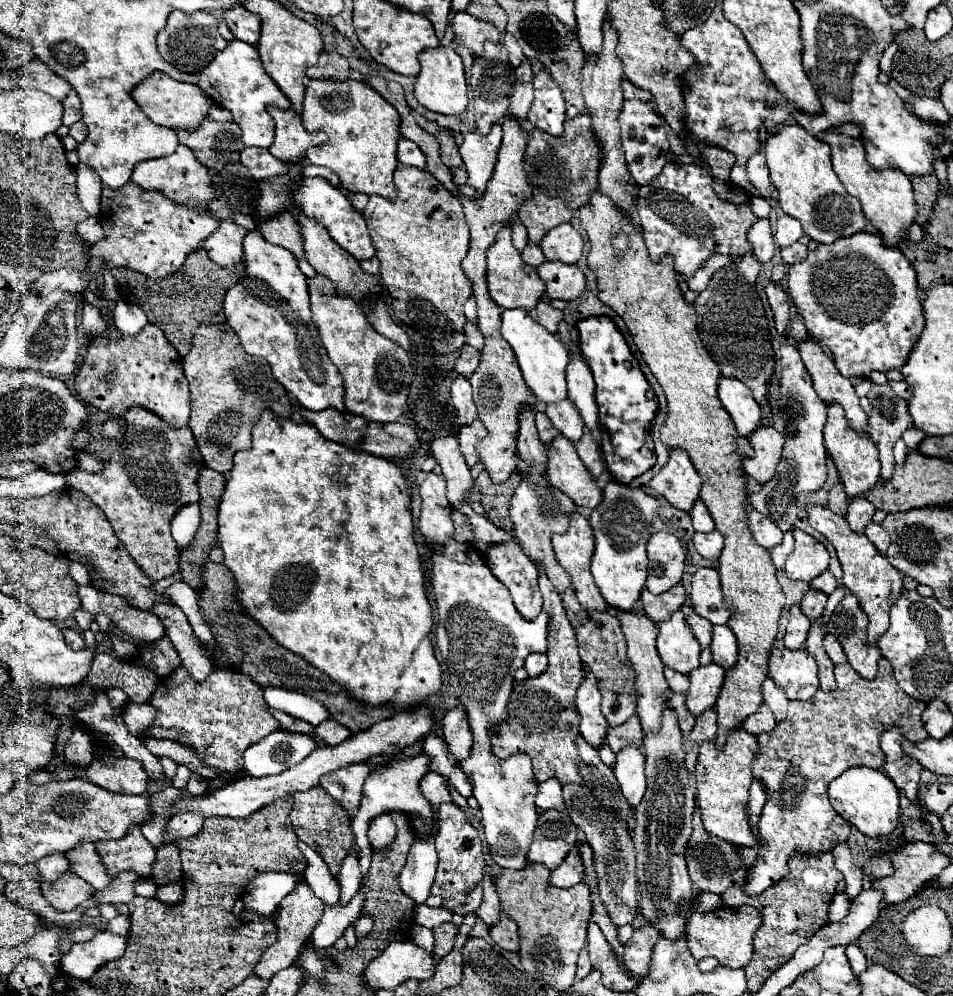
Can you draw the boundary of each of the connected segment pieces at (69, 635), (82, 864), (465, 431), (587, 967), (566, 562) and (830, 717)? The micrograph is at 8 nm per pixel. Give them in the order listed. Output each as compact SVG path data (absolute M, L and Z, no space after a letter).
M64 629L64 637L66 637L66 645L70 645L72 649L84 649L84 639L78 631Z
M80 843L80 847L74 847L72 851L66 851L68 855L68 871L74 875L104 875L104 889L112 883L112 877L108 871L104 871L104 865L94 849L94 843Z
M472 421L470 425L462 425L458 431L458 439L460 439L460 451L466 457L468 467L478 463L478 451L474 449L474 445L486 437L486 427L482 425L482 421Z
M584 947L580 951L580 957L578 957L578 973L576 973L576 979L584 979L588 973L592 971L592 965L590 965L590 959L588 959L588 949Z
M580 513L572 515L568 531L564 535L554 535L552 537L552 547L554 547L558 563L562 565L562 569L572 579L572 585L574 585L574 591L576 591L576 597L578 597L580 605L588 611L606 611L608 605L604 603L604 597L600 595L600 589L596 587L596 583L590 575L590 559L592 559L592 553L594 553L594 533L592 533L592 527L590 527L588 519L582 517Z
M880 659L878 675L868 681L862 679L848 663L836 665L836 689L830 693L816 691L812 699L808 701L790 701L788 705L788 717L778 723L770 733L760 733L758 739L758 753L752 761L752 773L756 779L762 779L762 783L768 789L768 801L762 809L758 831L760 831L760 853L754 863L754 867L748 871L748 895L758 895L766 887L774 885L788 873L788 861L796 853L804 855L816 855L832 851L832 843L840 843L840 839L848 839L850 825L848 821L834 811L834 807L828 801L828 785L832 779L840 777L846 769L856 765L866 765L872 769L884 767L884 753L880 749L880 735L888 731L890 727L898 727L910 743L920 743L928 737L926 729L922 727L920 715L926 709L926 703L912 699L910 695L904 695L904 691L896 685L892 667L888 659Z

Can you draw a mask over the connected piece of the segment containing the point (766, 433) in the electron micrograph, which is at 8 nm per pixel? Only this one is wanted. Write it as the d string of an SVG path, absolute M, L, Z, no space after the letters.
M760 425L752 431L748 441L754 449L754 457L744 457L742 467L746 475L754 477L762 485L774 475L774 469L782 457L784 437L772 425Z

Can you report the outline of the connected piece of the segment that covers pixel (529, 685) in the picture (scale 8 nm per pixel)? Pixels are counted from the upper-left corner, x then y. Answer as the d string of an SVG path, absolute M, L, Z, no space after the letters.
M538 567L538 583L540 583L540 591L542 591L542 597L544 597L544 611L548 613L550 621L548 621L548 659L550 659L550 665L548 669L538 675L538 677L528 677L526 681L522 683L514 683L514 689L512 689L512 695L510 695L510 701L508 701L508 721L504 725L500 725L500 729L496 731L496 735L492 735L492 753L500 759L508 759L510 755L514 753L528 753L530 759L532 759L532 765L534 765L534 777L536 781L542 781L542 779L550 779L550 777L556 777L562 785L566 783L582 783L582 777L576 769L578 761L580 761L580 755L578 755L578 749L576 749L576 735L578 735L578 723L580 723L580 717L578 717L578 711L574 707L574 697L576 697L576 689L582 681L582 661L578 657L578 645L576 645L576 637L574 637L574 631L572 631L572 625L566 617L566 611L562 607L562 601L558 597L558 593L554 591L552 583L548 581L548 577L544 575L544 569Z

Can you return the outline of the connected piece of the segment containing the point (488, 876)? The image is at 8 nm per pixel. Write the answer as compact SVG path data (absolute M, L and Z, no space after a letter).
M486 865L484 869L484 899L482 899L482 905L478 909L478 917L490 927L498 921L498 915L500 915L500 899L496 895L496 889L494 889L494 877L492 877L492 867Z

